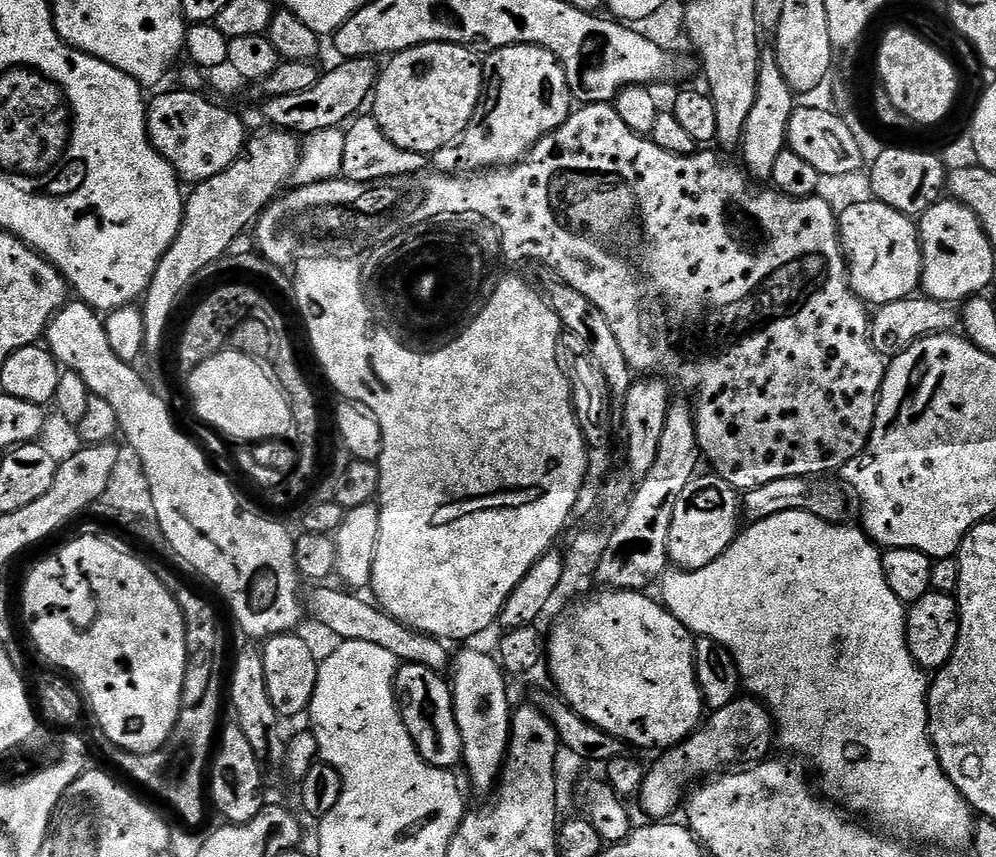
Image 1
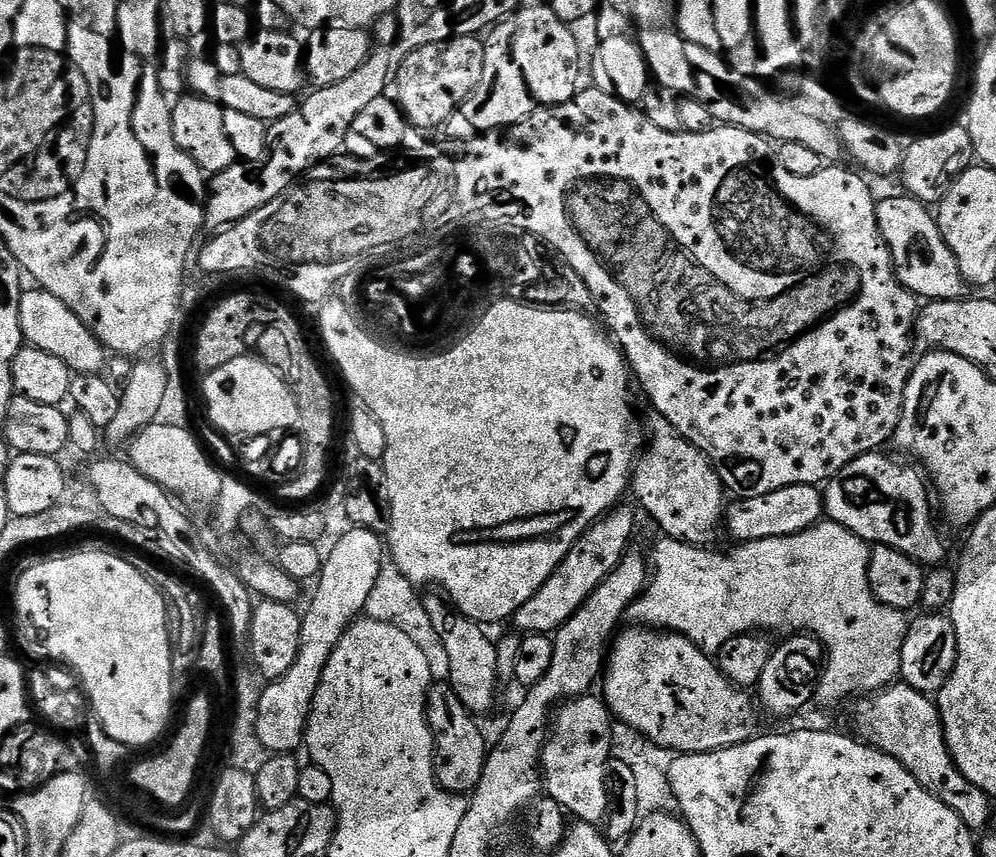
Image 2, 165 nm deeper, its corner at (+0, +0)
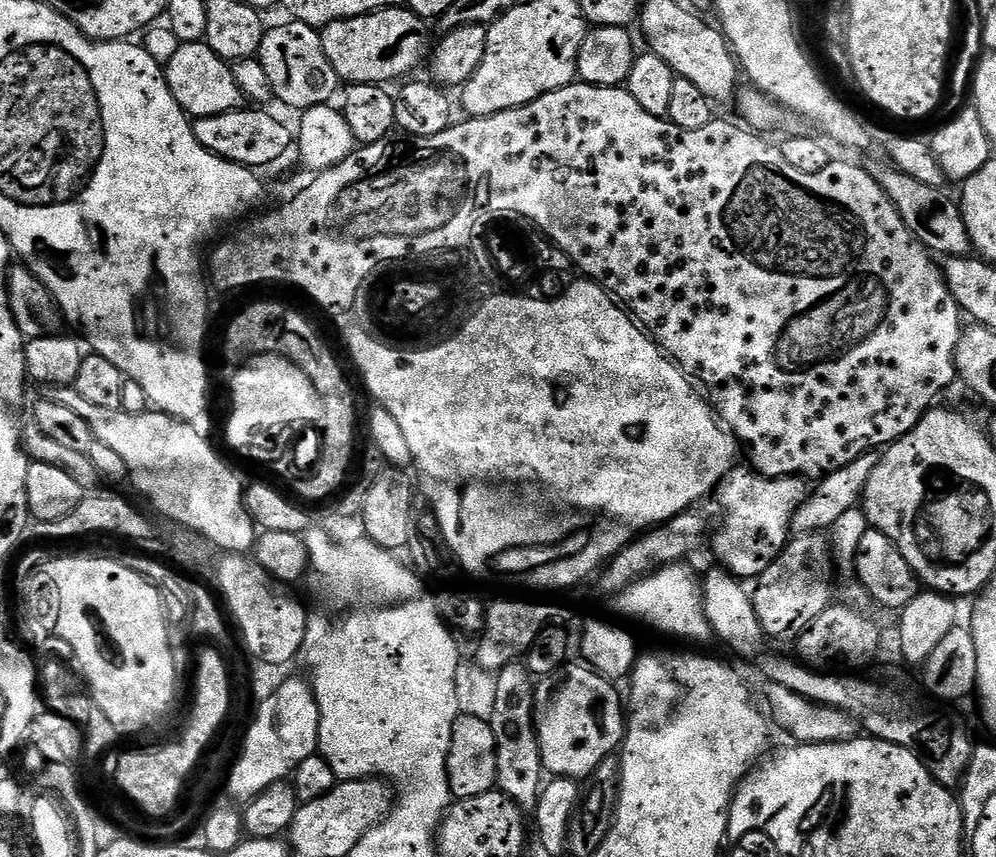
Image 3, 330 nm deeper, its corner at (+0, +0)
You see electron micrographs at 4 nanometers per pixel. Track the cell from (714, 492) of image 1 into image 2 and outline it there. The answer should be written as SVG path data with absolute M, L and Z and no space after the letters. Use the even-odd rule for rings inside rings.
M815 484L786 486L782 490L774 490L774 494L762 494L762 498L736 502L736 505L730 508L731 506L726 512L726 525L728 524L729 532L739 543L798 534L821 523L826 516L823 491Z

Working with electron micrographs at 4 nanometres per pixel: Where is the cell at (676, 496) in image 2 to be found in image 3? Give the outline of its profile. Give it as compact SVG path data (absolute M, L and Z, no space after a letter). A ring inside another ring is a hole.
M733 465L717 485L717 505L726 512L724 527L710 538L715 560L739 580L755 580L782 554L792 532L792 519L808 497L810 484L798 476L761 476L749 465Z

